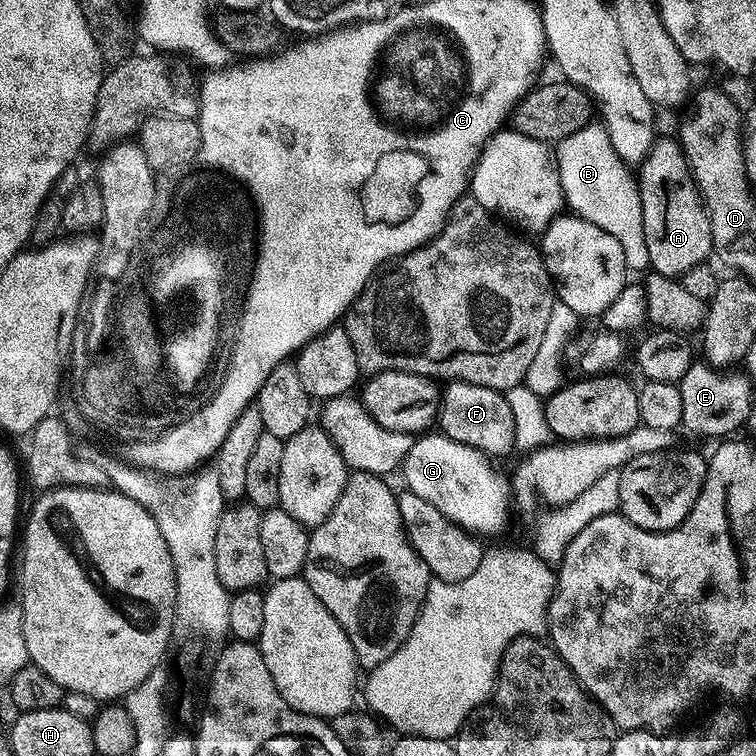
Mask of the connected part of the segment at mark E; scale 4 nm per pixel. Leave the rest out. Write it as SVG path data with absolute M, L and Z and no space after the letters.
M694 362L679 380L680 393L682 394L682 418L680 422L685 429L688 427L696 436L720 436L716 438L724 438L731 433L728 431L731 430L735 420L740 423L740 426L747 425L748 411L754 403L754 396L748 389L750 387L749 381L743 375L740 375L741 377L728 375L732 374L722 373L704 362Z

